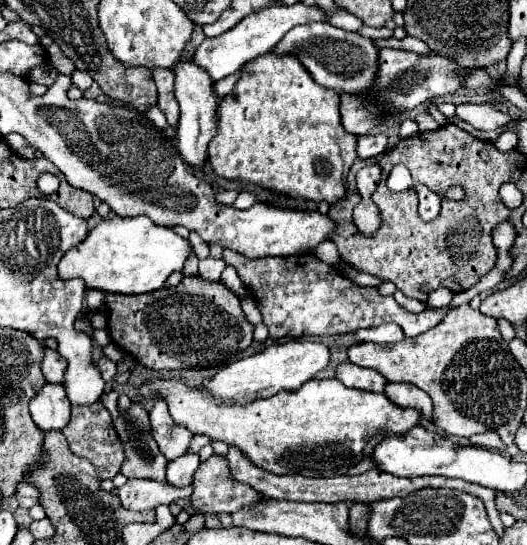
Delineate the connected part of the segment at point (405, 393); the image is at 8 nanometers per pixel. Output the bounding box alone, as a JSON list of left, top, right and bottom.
[385,382,433,422]

